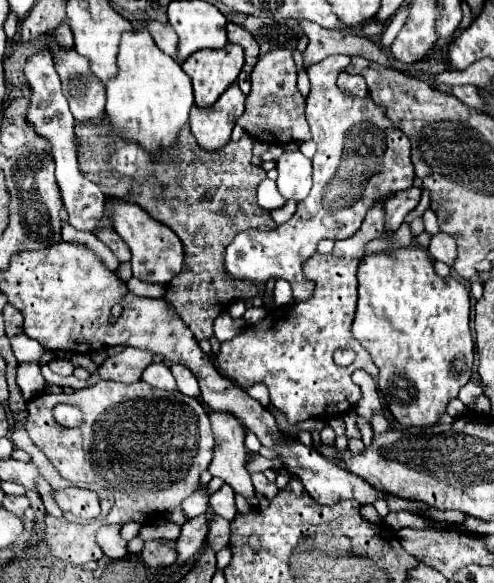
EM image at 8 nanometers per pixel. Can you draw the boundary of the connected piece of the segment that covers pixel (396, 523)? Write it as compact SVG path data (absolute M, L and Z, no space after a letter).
M391 511L387 517L385 517L385 523L393 529L393 531L399 531L403 527L417 527L417 529L427 529L429 525L425 525L425 521L419 517L419 515L413 515L409 511Z

